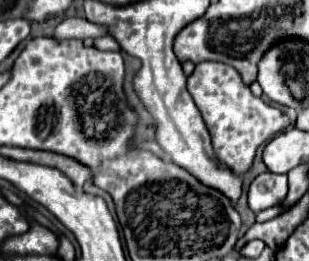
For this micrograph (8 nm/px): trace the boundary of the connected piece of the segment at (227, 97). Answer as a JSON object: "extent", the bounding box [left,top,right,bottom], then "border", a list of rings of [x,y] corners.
{"extent":[187,61,289,175],"border":[[[217,61],[199,63],[193,75],[187,79],[187,89],[195,105],[199,107],[205,123],[209,123],[217,159],[227,167],[233,167],[233,171],[239,175],[243,175],[251,167],[257,147],[263,141],[269,141],[279,131],[285,131],[289,125],[287,115],[267,105],[263,99],[255,97],[251,89],[241,83],[239,73],[229,65]]]}

